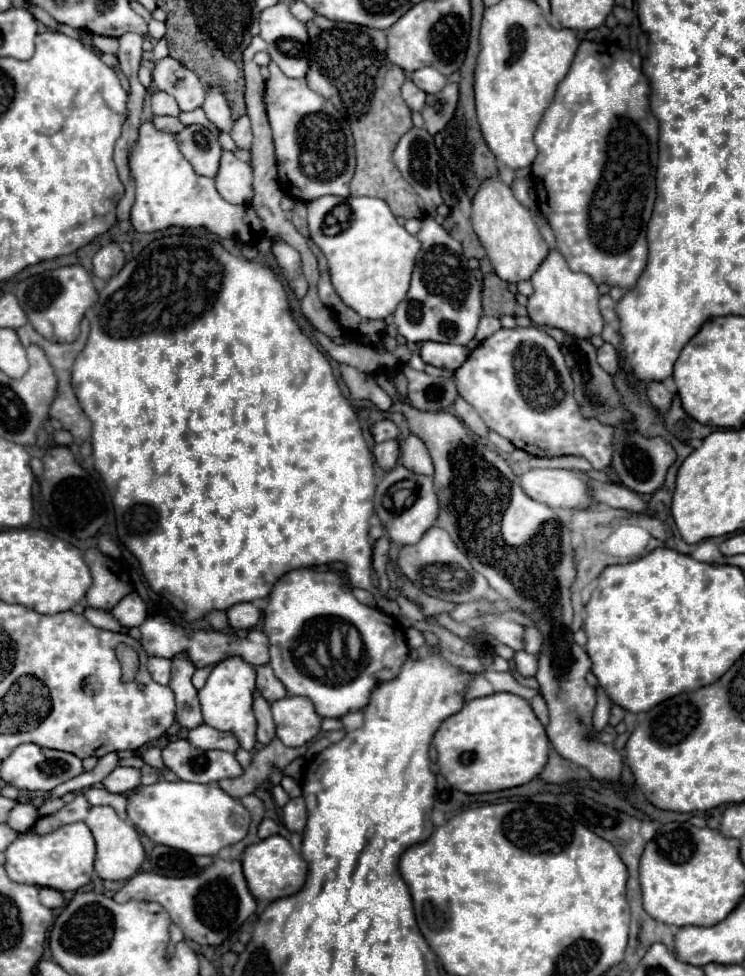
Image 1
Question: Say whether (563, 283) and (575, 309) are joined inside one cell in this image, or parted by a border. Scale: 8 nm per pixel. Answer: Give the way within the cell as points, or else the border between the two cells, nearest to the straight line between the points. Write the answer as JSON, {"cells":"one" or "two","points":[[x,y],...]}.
{"cells":"one","points":[[568,298]]}

